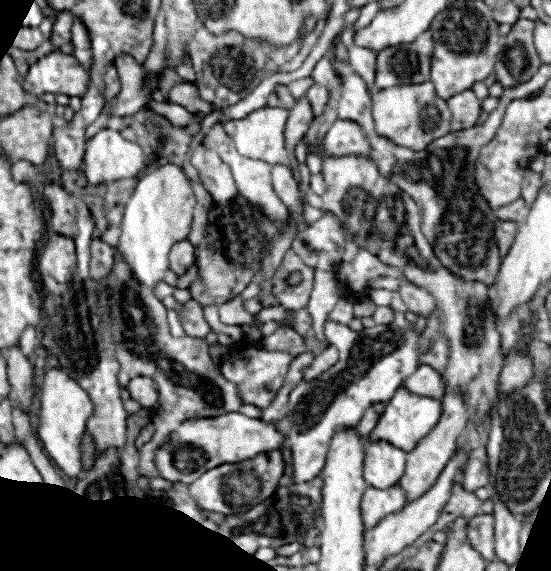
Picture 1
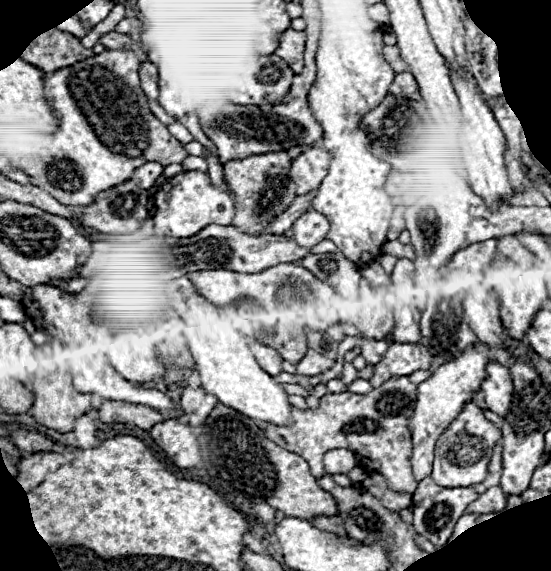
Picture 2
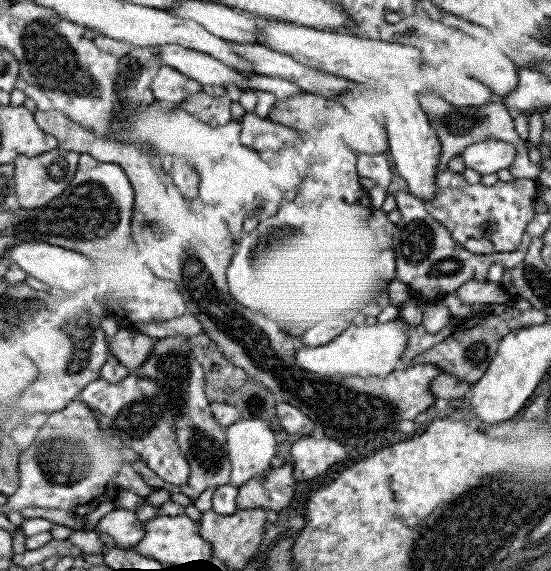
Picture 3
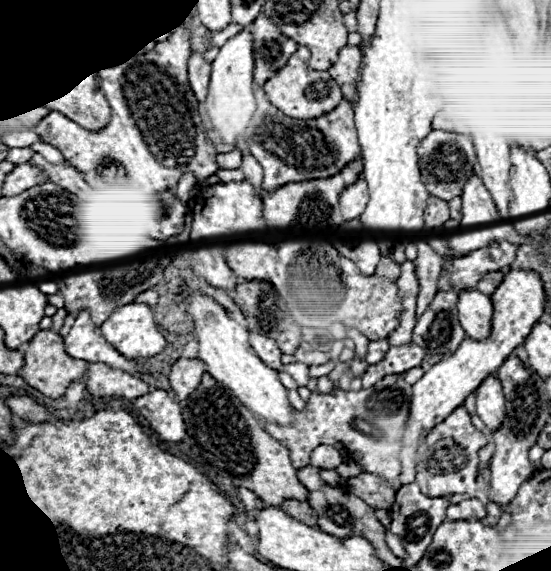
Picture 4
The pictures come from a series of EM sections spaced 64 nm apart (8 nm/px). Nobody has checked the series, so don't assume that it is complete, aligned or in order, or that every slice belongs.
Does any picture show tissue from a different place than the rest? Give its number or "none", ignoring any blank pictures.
none

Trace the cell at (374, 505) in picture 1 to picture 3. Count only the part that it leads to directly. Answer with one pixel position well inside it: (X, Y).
(534, 90)

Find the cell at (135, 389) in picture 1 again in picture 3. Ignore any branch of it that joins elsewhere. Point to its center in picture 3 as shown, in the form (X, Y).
(437, 316)

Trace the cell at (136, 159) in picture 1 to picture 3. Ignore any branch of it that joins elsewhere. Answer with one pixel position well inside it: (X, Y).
(252, 445)

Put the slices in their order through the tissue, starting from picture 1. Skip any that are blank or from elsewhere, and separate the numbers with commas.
1, 2, 4, 3

